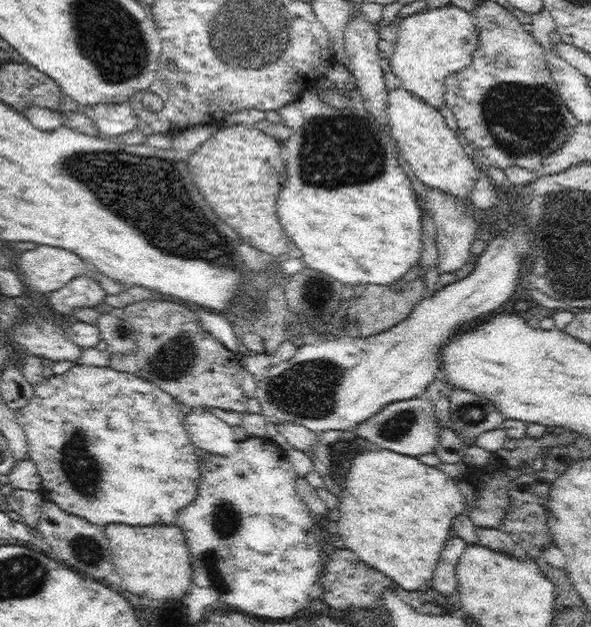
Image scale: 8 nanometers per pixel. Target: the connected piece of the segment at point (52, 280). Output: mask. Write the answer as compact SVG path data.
M40 245L38 249L32 249L26 251L26 253L20 253L17 257L18 265L21 272L24 274L25 287L36 290L40 293L55 292L60 287L64 287L66 283L70 283L72 279L80 277L80 275L87 275L92 279L95 279L101 284L102 289L105 289L107 295L118 295L121 291L126 290L128 287L122 285L109 277L106 277L103 273L97 271L96 268L92 269L92 265L88 263L88 260L80 259L76 257L74 253L70 251L64 251L64 249L56 249L56 247L44 247Z

